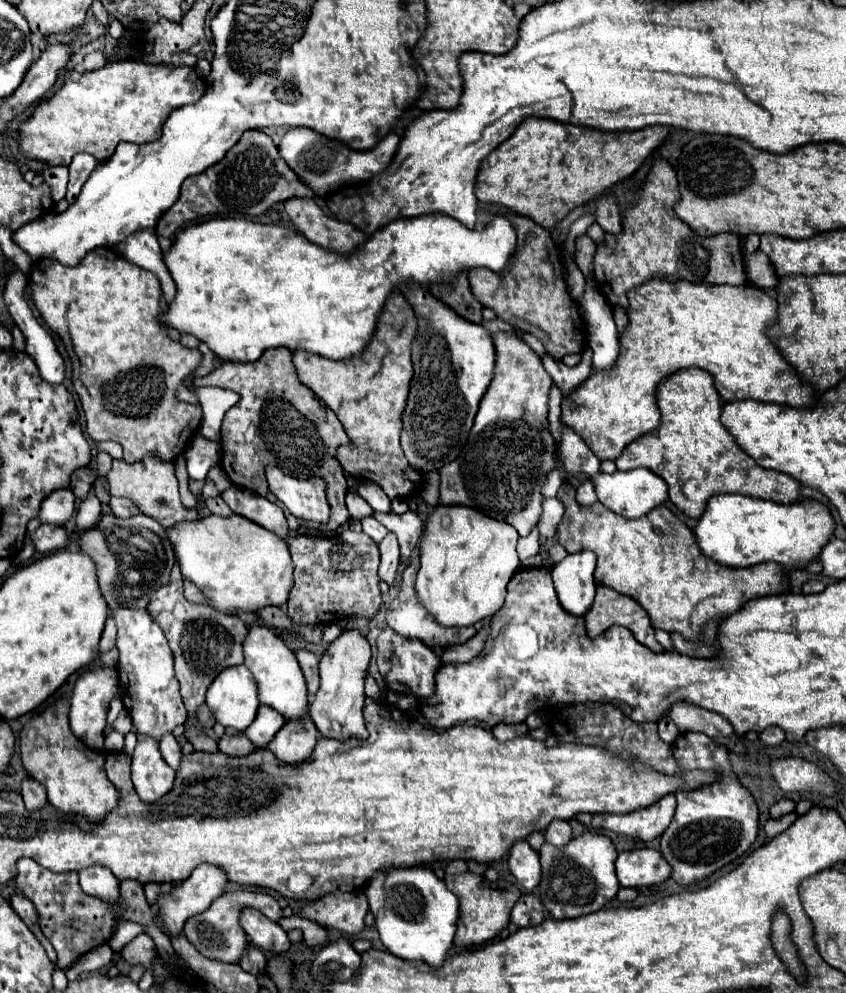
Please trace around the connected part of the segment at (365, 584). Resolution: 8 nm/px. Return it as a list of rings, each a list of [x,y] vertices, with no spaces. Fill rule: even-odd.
[[[346,529],[336,537],[298,535],[290,543],[294,587],[288,597],[288,615],[294,623],[334,623],[338,619],[370,619],[382,605],[378,587],[378,545],[358,543],[358,533]]]

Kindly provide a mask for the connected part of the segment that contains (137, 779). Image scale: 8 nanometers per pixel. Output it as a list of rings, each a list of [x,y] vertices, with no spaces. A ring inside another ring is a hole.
[[[138,733],[138,745],[132,755],[132,783],[142,803],[156,803],[174,785],[176,773],[160,755],[158,743]]]

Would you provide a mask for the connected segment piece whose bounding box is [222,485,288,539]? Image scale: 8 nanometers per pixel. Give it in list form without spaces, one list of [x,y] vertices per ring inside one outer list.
[[[236,485],[226,489],[222,493],[222,497],[234,513],[238,513],[254,523],[260,523],[264,529],[274,531],[282,539],[288,535],[288,525],[286,525],[286,517],[282,513],[282,509],[278,505],[270,503],[266,497],[260,497],[254,491],[240,489]]]

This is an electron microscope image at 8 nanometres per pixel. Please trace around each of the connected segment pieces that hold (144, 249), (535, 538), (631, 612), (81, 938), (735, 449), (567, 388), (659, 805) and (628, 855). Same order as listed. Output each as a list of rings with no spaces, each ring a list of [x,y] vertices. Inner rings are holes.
[[[154,229],[136,231],[136,233],[128,235],[128,239],[118,243],[114,249],[126,261],[156,273],[160,283],[162,283],[162,293],[164,293],[166,303],[172,303],[172,299],[176,295],[176,285],[174,285],[174,281],[170,277],[170,271],[168,271],[168,267],[162,259],[162,249],[158,245],[158,237],[156,237]]]
[[[537,526],[532,529],[528,537],[519,538],[517,543],[517,553],[520,559],[520,562],[524,559],[536,555],[539,552],[540,543],[539,543],[539,531]]]
[[[598,585],[596,599],[590,611],[584,615],[588,635],[596,637],[608,627],[622,625],[634,633],[634,637],[648,649],[660,653],[664,647],[654,637],[654,627],[648,619],[648,613],[628,595],[620,595],[610,587]]]
[[[20,859],[16,863],[16,867],[18,867],[18,875],[14,877],[14,891],[26,895],[34,903],[34,907],[40,915],[40,929],[48,937],[48,941],[54,945],[54,949],[60,957],[58,967],[66,967],[64,963],[70,965],[76,959],[80,959],[82,955],[90,953],[94,947],[100,947],[100,945],[108,943],[108,939],[114,933],[114,927],[120,921],[142,923],[146,927],[146,933],[154,939],[160,957],[170,965],[176,963],[176,955],[172,951],[170,937],[164,935],[162,931],[158,931],[152,923],[152,907],[148,905],[148,901],[144,897],[142,883],[122,881],[118,903],[108,903],[104,899],[84,895],[84,891],[78,885],[76,871],[52,873],[52,871],[44,869],[42,865],[38,865],[32,859]]]
[[[696,367],[678,371],[658,385],[656,399],[662,411],[662,423],[658,429],[638,437],[626,447],[616,459],[620,471],[646,467],[660,475],[668,483],[670,501],[692,519],[704,513],[706,501],[716,493],[740,493],[784,505],[800,499],[800,483],[796,479],[756,465],[722,425],[720,395],[710,373]]]
[[[587,347],[582,352],[582,359],[576,367],[566,367],[562,361],[556,361],[550,355],[544,355],[542,363],[544,363],[546,371],[550,373],[550,377],[554,379],[554,385],[562,391],[564,397],[568,397],[578,385],[582,385],[590,377],[592,355],[592,349]]]
[[[666,795],[650,807],[626,813],[626,815],[592,815],[580,813],[576,819],[594,829],[608,829],[614,833],[622,833],[628,837],[636,837],[642,841],[652,841],[660,837],[670,825],[676,809],[674,795]]]
[[[654,849],[621,852],[616,859],[616,875],[622,887],[656,885],[670,877],[666,859]]]

